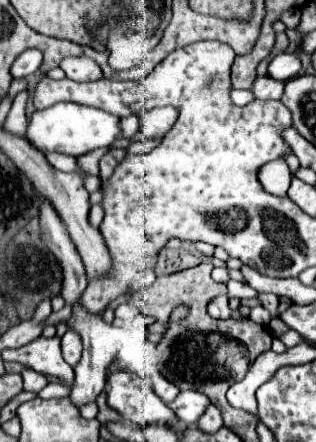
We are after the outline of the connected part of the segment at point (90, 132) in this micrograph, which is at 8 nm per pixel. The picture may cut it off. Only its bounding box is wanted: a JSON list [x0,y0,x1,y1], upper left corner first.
[26,103,122,157]

